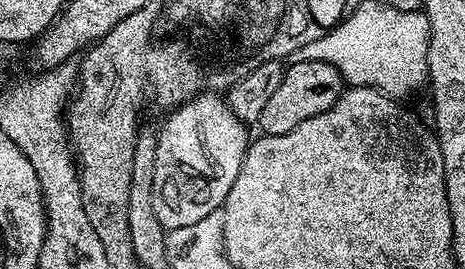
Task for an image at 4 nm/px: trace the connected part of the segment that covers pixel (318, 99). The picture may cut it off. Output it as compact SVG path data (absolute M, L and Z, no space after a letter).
M294 60L283 71L280 86L272 93L272 98L260 110L257 127L268 136L288 134L288 130L296 130L300 122L308 122L308 118L316 118L316 114L324 114L324 110L331 108L344 91L342 76L328 62L312 62L311 60Z

